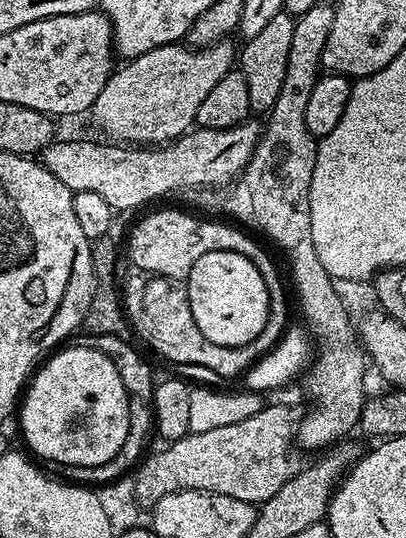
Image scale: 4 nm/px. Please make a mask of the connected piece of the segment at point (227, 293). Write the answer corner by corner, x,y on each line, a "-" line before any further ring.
216,251
203,253
191,265
189,278
184,280
185,292
191,305
191,317
199,325
199,333
215,345
242,347
253,342
268,323
268,285
263,274
243,253

